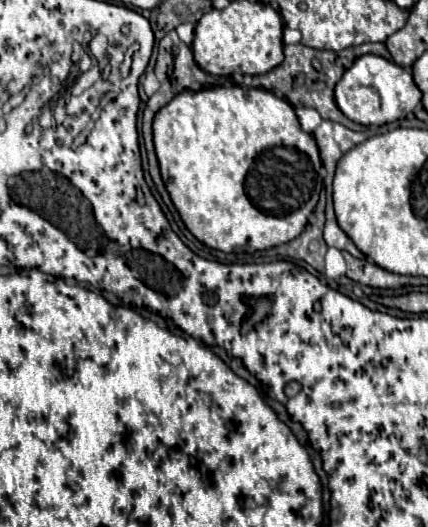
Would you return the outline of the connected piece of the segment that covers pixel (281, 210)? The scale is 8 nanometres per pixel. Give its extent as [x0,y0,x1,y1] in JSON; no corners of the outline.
[153,84,323,253]

